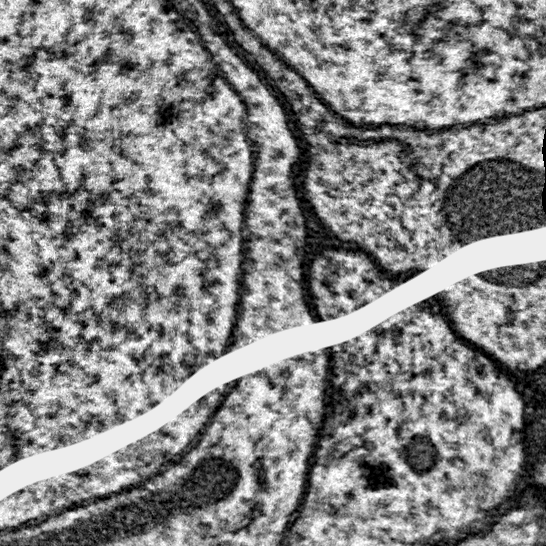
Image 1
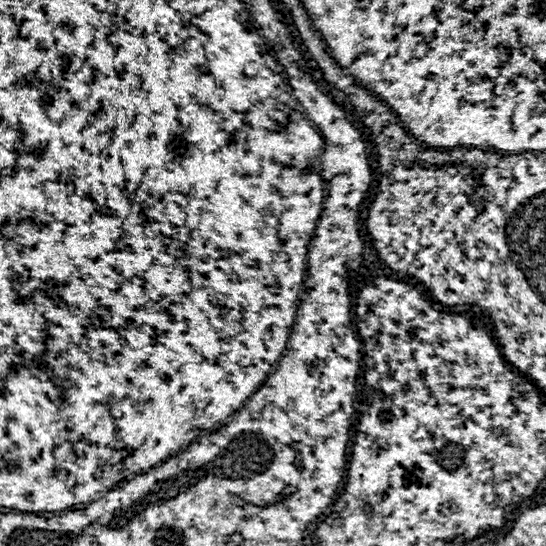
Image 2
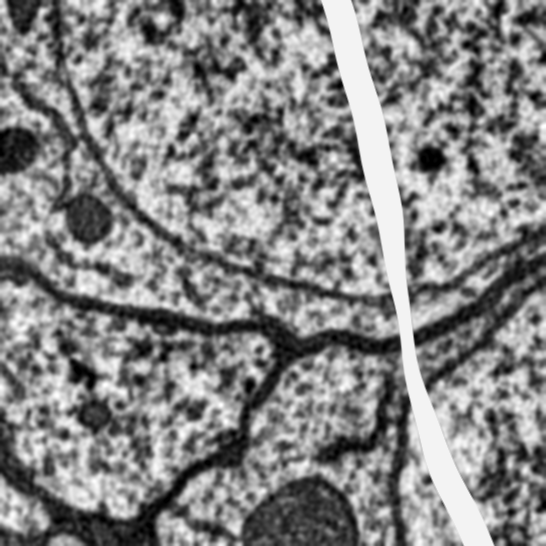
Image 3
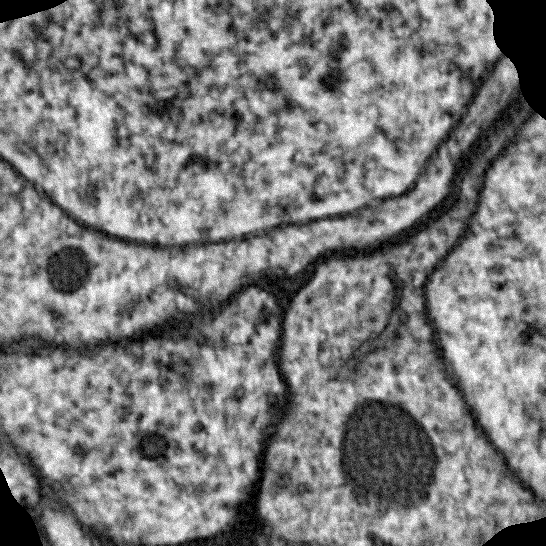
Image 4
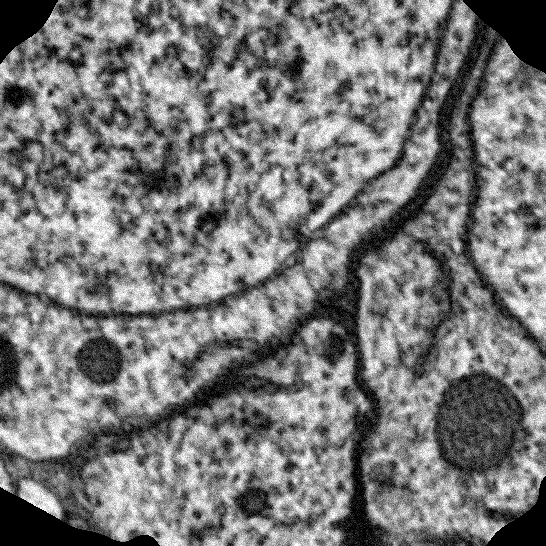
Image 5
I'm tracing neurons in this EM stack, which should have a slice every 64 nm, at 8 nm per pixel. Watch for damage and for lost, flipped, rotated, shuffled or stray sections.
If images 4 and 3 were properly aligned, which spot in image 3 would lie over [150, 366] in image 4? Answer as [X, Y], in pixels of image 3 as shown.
[123, 341]

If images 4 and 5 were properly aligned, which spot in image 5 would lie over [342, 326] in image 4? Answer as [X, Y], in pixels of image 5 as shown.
[413, 320]

